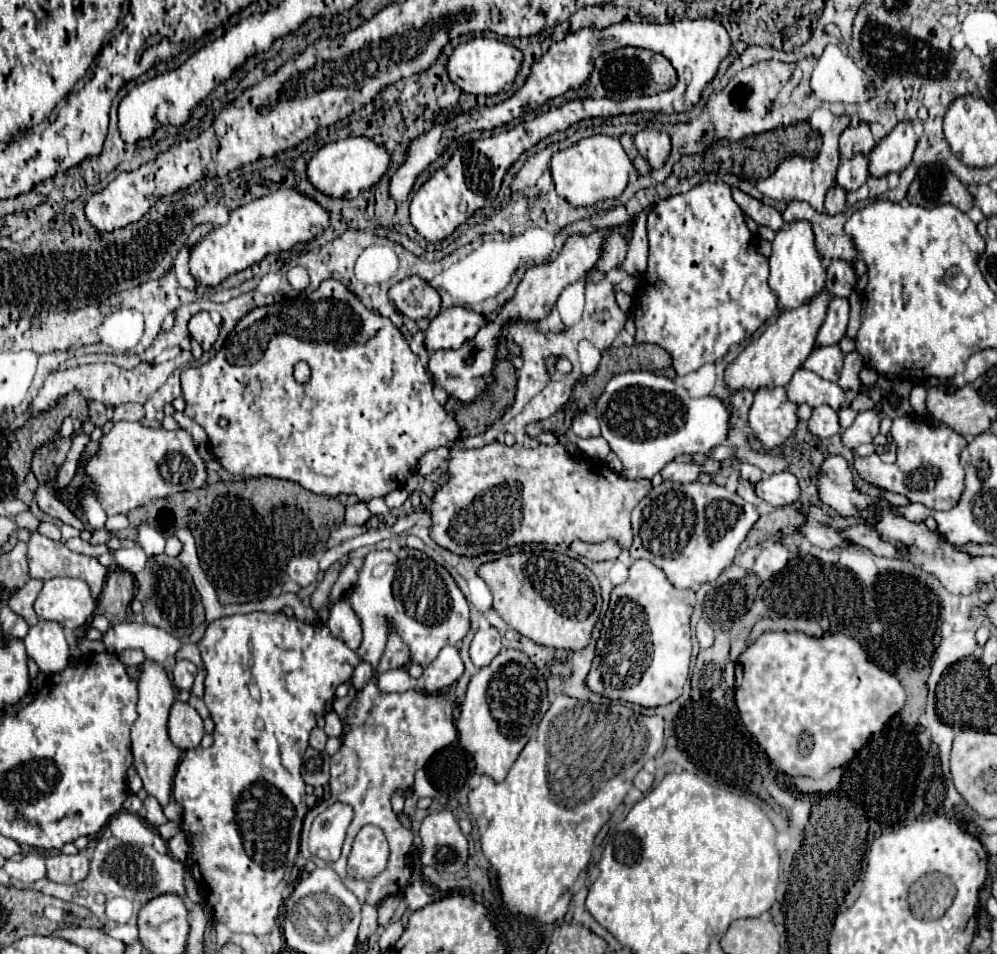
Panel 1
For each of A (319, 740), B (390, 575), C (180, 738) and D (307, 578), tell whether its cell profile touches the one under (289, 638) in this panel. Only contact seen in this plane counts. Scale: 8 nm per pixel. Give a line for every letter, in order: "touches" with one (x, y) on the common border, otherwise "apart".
A: touches (309, 735)
B: touches (359, 655)
C: touches (191, 750)
D: apart

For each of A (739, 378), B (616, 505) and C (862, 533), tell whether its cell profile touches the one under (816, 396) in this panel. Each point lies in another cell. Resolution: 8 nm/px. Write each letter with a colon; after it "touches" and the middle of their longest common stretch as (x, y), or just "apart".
A: touches (793, 374)
B: apart
C: apart

